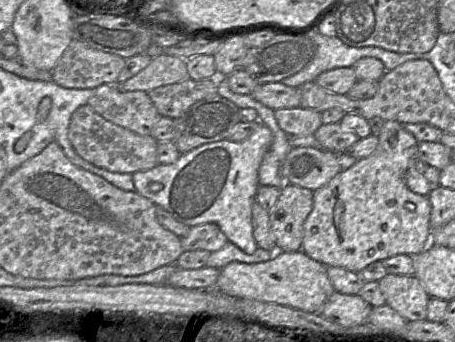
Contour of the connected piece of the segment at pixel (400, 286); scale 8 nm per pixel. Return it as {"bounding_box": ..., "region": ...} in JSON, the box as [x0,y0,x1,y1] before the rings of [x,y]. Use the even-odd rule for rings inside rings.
{"bounding_box":[378,274,430,321],"region":[[[386,274],[378,283],[386,304],[406,321],[426,320],[430,296],[414,275]]]}

